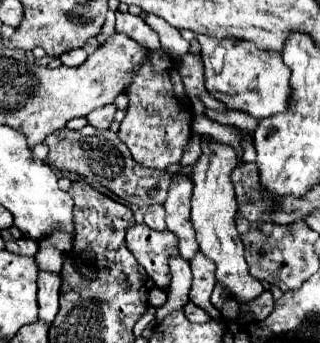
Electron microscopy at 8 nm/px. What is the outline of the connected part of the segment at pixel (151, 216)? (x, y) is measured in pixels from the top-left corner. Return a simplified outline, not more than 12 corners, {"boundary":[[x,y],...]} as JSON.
{"boundary":[[149,206],[145,224],[155,230],[165,228],[165,208]]}

